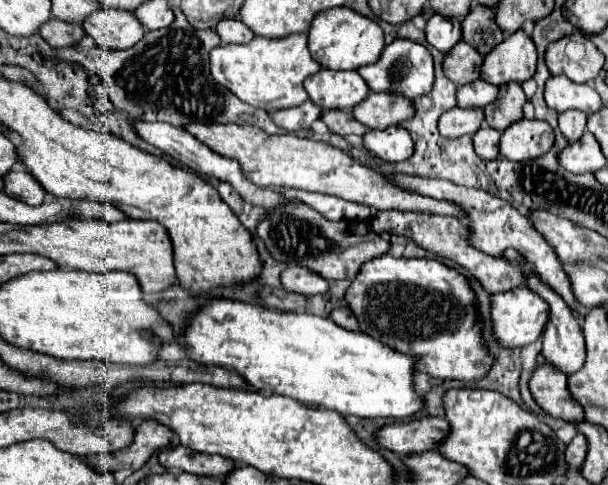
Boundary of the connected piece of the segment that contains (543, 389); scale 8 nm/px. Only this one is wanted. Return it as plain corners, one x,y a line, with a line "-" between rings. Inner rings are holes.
544,363
538,367
530,379
530,391
536,399
536,403
554,419
562,419
568,423
582,423
584,421
584,409
574,401
566,375

